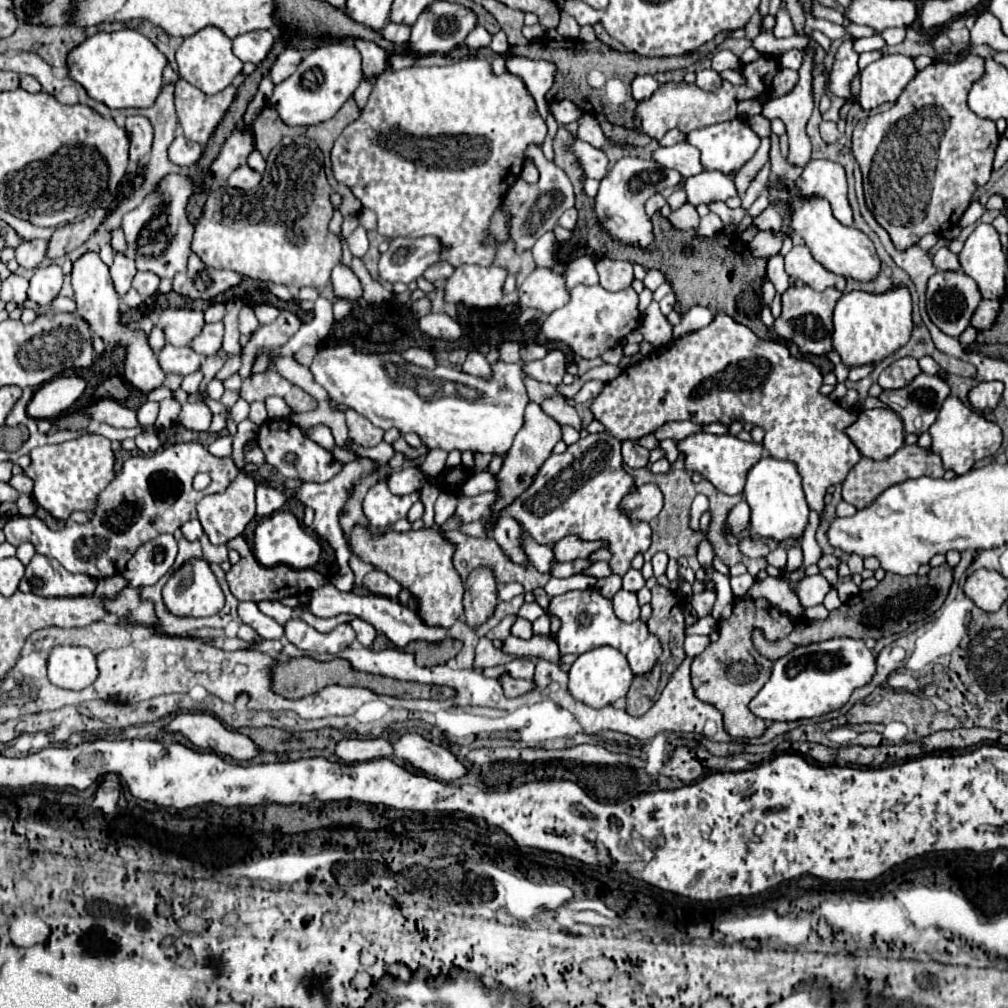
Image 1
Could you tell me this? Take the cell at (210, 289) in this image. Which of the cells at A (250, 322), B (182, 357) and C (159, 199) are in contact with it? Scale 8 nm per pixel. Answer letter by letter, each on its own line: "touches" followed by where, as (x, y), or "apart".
A: apart
B: apart
C: touches (186, 268)

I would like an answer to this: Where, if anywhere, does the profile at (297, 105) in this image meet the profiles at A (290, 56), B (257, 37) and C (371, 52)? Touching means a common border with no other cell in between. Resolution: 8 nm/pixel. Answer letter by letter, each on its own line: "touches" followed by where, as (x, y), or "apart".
A: touches (294, 70)
B: apart
C: touches (358, 51)

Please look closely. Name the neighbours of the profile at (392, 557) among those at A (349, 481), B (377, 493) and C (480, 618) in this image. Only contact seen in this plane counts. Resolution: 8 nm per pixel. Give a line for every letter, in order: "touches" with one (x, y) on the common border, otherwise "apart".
A: touches (347, 546)
B: touches (376, 528)
C: touches (462, 598)

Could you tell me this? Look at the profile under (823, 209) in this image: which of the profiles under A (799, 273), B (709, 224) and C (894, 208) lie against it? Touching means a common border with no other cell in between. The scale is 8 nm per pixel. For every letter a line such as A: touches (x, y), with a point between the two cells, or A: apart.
A: touches (820, 263)
B: apart
C: apart

